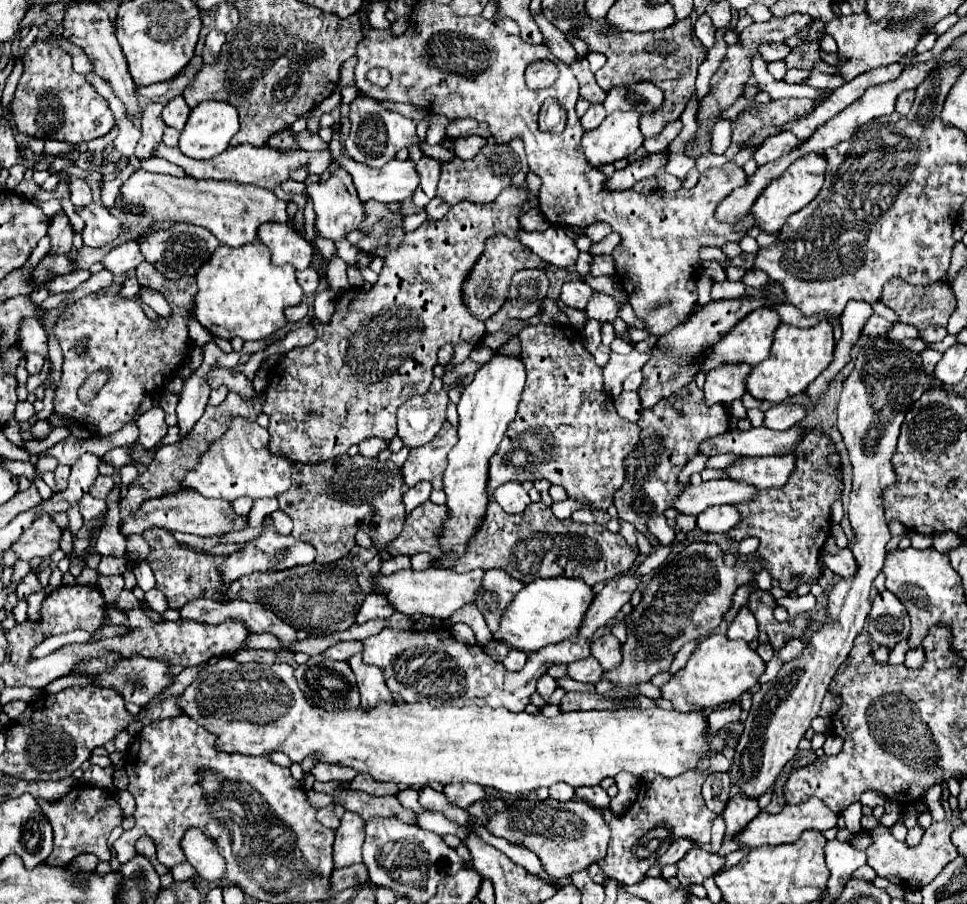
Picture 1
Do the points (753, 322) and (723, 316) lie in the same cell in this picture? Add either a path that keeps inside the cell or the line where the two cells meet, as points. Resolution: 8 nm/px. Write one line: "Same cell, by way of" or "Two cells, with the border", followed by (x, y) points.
Two cells, with the border (698, 372), (701, 356), (709, 348), (712, 348), (722, 338), (723, 334), (730, 331), (748, 313), (763, 307)

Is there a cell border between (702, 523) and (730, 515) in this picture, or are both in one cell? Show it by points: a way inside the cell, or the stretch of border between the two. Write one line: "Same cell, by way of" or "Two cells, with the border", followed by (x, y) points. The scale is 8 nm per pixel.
Same cell, by way of (716, 523)

